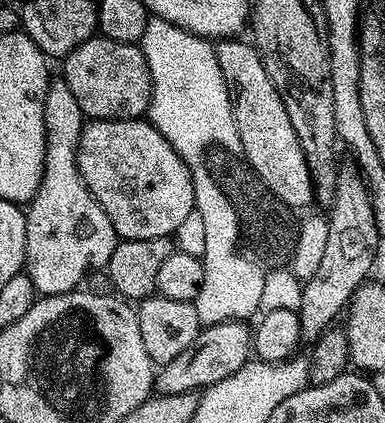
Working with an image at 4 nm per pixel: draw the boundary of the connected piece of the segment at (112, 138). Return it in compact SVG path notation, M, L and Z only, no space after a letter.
M147 119L89 120L85 124L80 136L80 146L76 152L76 162L86 187L94 195L94 199L98 199L102 211L106 211L106 215L110 217L110 223L114 223L114 231L117 238L125 241L157 241L159 237L171 238L173 236L172 232L175 229L182 228L187 223L188 216L190 218L193 216L196 200L194 199L194 187L192 186L192 172L189 171L187 163L180 158L178 151L174 151L174 147L170 147L170 143L166 143L166 139L155 129L151 121Z

